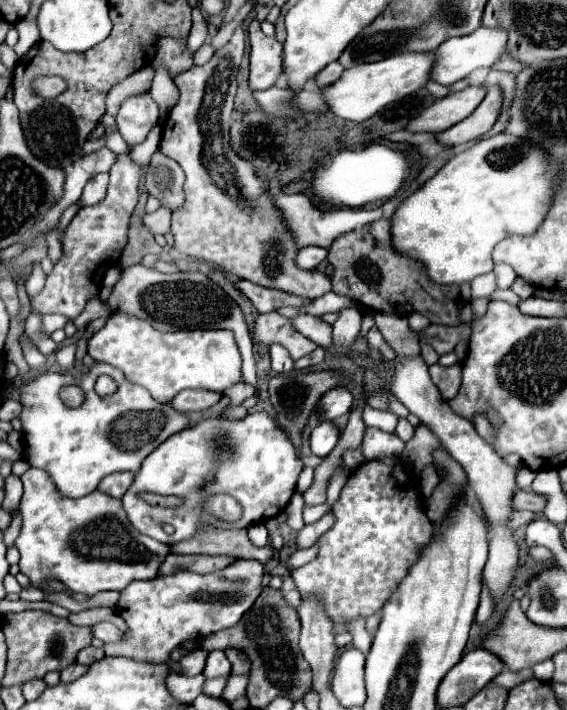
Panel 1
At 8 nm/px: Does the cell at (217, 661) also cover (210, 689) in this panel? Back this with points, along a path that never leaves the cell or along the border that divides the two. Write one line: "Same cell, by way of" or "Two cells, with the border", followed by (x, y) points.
Two cells, with the border (207, 679), (213, 679), (214, 677), (224, 676), (225, 674), (231, 672)

